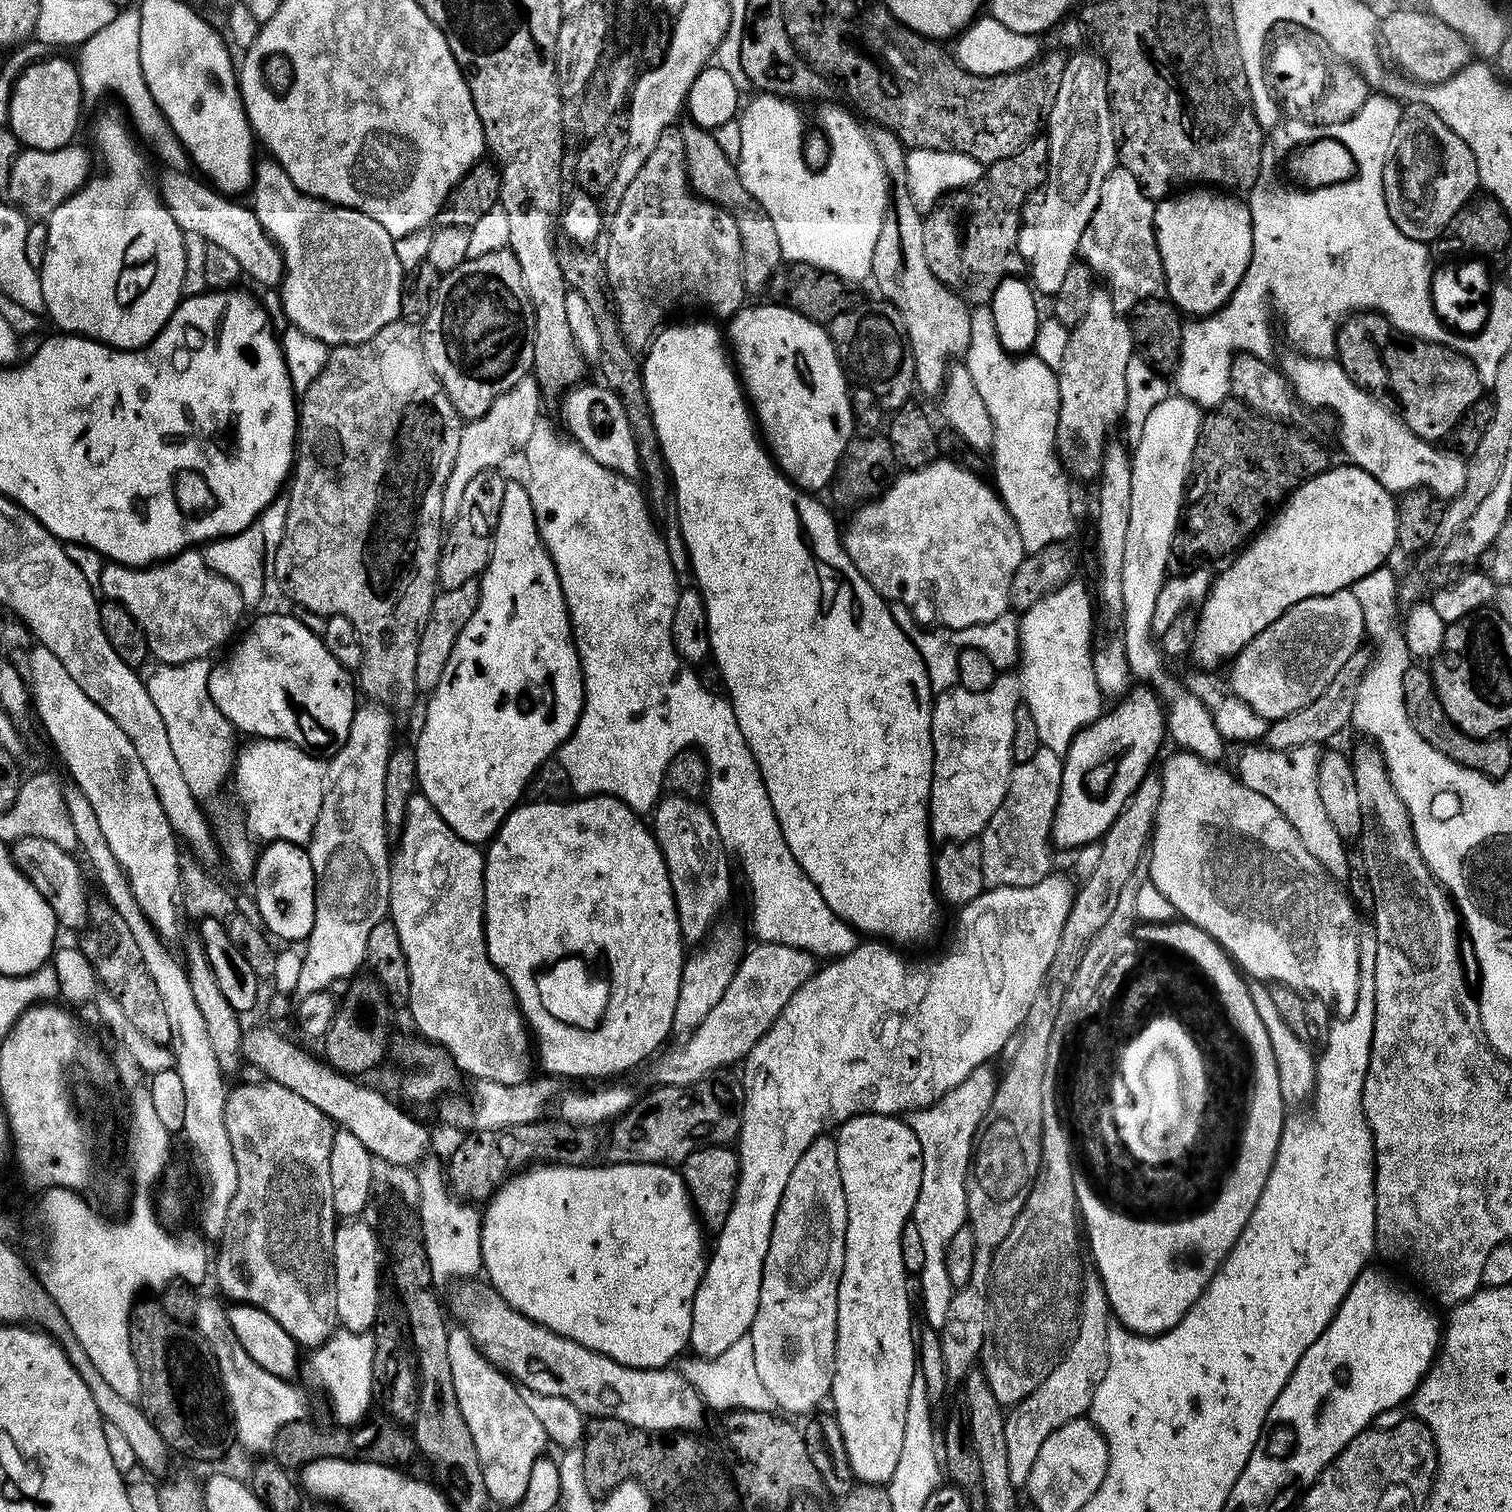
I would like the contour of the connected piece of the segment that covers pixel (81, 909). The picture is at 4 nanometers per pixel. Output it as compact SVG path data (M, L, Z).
M33 836L15 841L10 851L19 872L32 883L38 894L42 894L42 898L46 898L46 902L50 902L50 910L54 910L56 923L61 929L83 929L89 923L88 884L84 881L84 872L73 853L62 850L62 846L54 846L54 842Z

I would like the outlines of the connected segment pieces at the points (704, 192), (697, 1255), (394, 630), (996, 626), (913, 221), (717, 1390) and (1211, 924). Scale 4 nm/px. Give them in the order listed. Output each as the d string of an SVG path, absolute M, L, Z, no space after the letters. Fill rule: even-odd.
M691 122L679 125L684 147L684 169L688 175L688 187L710 204L725 208L734 218L734 226L738 226L738 238L742 242L742 282L745 293L763 293L768 287L770 278L776 269L781 267L782 257L778 246L778 233L774 230L774 222L770 222L770 214L762 210L762 206L742 186L740 171L736 162L726 158L724 151L715 142L712 130L702 128Z
M537 1162L515 1174L509 1175L508 1179L492 1193L491 1200L487 1201L482 1208L482 1219L480 1221L480 1262L483 1275L488 1275L487 1283L499 1294L514 1310L521 1312L526 1318L530 1318L543 1328L548 1328L551 1332L556 1332L559 1336L570 1338L582 1346L586 1346L592 1352L601 1352L614 1362L625 1364L631 1368L663 1368L671 1365L689 1347L688 1335L692 1325L692 1303L694 1294L700 1285L700 1279L704 1276L704 1265L706 1263L706 1248L704 1252L704 1240L700 1237L702 1225L697 1217L696 1209L692 1206L692 1201L688 1199L688 1191L684 1185L684 1177L680 1175L675 1167L667 1164L610 1164L601 1163L601 1168L588 1168L592 1166L581 1166L578 1164L562 1164L559 1162Z
M398 318L392 324L382 326L382 330L378 330L378 334L374 334L366 342L361 344L337 344L328 353L328 361L326 366L322 368L322 374L318 374L318 378L309 386L303 389L302 395L298 400L298 451L294 461L294 471L290 476L290 487L286 492L288 509L286 510L286 530L282 542L278 546L276 555L274 556L274 574L276 575L276 583L280 585L281 593L286 597L289 596L299 607L305 612L316 612L325 618L334 615L344 615L354 624L359 636L361 645L364 647L363 664L358 669L358 684L362 689L364 687L365 697L371 698L376 702L383 702L385 705L393 706L397 704L400 708L408 708L412 704L412 699L418 696L416 683L414 682L414 666L418 662L418 650L420 649L420 632L424 628L424 624L428 621L430 614L430 606L435 602L438 595L438 562L442 551L442 541L446 536L446 521L442 514L442 494L446 490L446 478L450 478L450 470L454 470L454 462L458 458L458 442L460 441L460 429L462 427L462 418L454 410L454 406L450 402L450 398L446 394L446 390L441 386L440 379L430 370L430 366L426 362L426 354L424 353L424 337L421 329L416 328L415 323L409 322L407 319Z
M893 603L891 609L894 622L898 622L900 629L910 637L918 652L922 654L924 665L931 679L944 676L944 684L953 687L958 681L958 658L961 652L965 652L968 648L982 650L986 658L994 662L997 673L1004 674L1017 667L1020 659L1020 616L1015 611L1006 611L990 622L965 628L943 626L928 628L932 626L925 626L921 623L916 613L911 608L907 608L905 604Z
M879 126L868 132L868 140L874 146L874 154L882 158L882 166L892 183L890 214L882 218L882 230L874 246L871 279L876 280L877 290L884 295L881 297L900 312L914 354L916 388L935 397L944 387L950 361L963 357L968 351L972 314L969 305L959 294L934 278L926 262L926 250L922 246L924 216L910 198L907 186L908 152L904 143L890 130Z
M751 1335L743 1336L737 1342L734 1342L733 1346L724 1350L722 1354L714 1357L697 1357L692 1354L685 1355L679 1359L676 1370L680 1373L688 1384L693 1385L699 1394L703 1397L705 1403L712 1409L718 1408L721 1412L729 1411L747 1411L747 1412L769 1412L775 1404L773 1399L770 1398L770 1394L766 1391L766 1386L762 1385L759 1381L758 1370L754 1365L754 1350Z
M1176 750L1174 752L1176 753L1165 762L1164 769L1159 769L1158 772L1162 786L1162 798L1156 807L1156 820L1152 823L1150 883L1173 903L1177 913L1187 923L1198 926L1202 930L1206 930L1206 934L1213 936L1224 947L1225 952L1236 961L1240 970L1255 981L1284 984L1288 988L1295 988L1301 994L1313 992L1314 995L1321 996L1326 1003L1332 1004L1333 1010L1337 1012L1335 1014L1337 1017L1352 1016L1356 1009L1358 990L1360 989L1362 929L1360 929L1359 922L1356 921L1356 908L1352 905L1351 898L1340 889L1341 881L1337 877L1331 876L1322 866L1322 862L1318 862L1314 858L1314 854L1310 854L1310 850L1306 850L1306 846L1302 842L1302 838L1298 838L1294 826L1290 826L1290 822L1282 814L1282 810L1278 810L1278 806L1274 806L1274 802L1270 802L1270 798L1250 790L1244 785L1243 780L1237 778L1233 773L1232 777L1230 773L1223 772L1220 766L1208 763L1190 751Z

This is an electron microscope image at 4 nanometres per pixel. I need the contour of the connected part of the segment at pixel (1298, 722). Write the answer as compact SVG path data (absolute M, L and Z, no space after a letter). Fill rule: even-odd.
M1363 651L1354 653L1350 662L1346 662L1346 666L1342 666L1342 670L1338 670L1332 685L1317 700L1310 702L1310 706L1302 706L1302 710L1294 710L1294 714L1286 714L1286 718L1271 721L1263 743L1279 752L1307 744L1323 746L1327 740L1334 739L1344 727L1348 728L1352 723L1354 702L1358 694L1360 679L1363 678L1370 663L1369 657L1367 655L1364 657L1364 655Z

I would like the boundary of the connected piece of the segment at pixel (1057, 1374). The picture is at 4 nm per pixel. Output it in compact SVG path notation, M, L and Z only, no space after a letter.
M1095 1274L1085 1275L1080 1322L1067 1352L1058 1362L1058 1366L1054 1366L1046 1382L1042 1382L1042 1386L1038 1386L1038 1390L1034 1390L1025 1400L1011 1405L1010 1411L1004 1417L1007 1469L1010 1472L1010 1482L1015 1486L1024 1486L1027 1483L1030 1470L1034 1466L1034 1458L1038 1458L1038 1450L1042 1450L1042 1442L1046 1442L1046 1438L1050 1438L1054 1430L1066 1426L1066 1422L1081 1419L1091 1409L1096 1384L1102 1382L1106 1375L1106 1338L1109 1327L1110 1309L1104 1284Z

